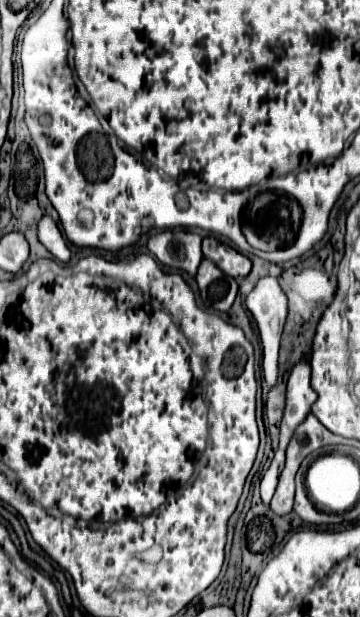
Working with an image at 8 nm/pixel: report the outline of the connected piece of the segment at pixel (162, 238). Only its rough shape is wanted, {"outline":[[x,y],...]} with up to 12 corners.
{"outline":[[166,230],[150,238],[148,250],[192,278],[202,262],[202,238]]}

